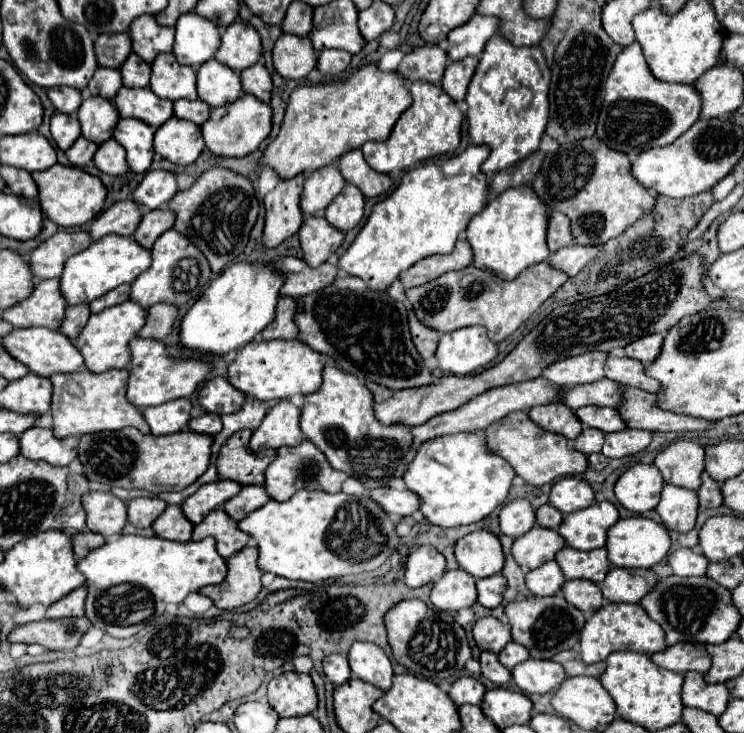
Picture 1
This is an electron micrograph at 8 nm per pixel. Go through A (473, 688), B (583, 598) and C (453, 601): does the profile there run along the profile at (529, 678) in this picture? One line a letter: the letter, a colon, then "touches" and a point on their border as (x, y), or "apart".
A: apart
B: apart
C: apart

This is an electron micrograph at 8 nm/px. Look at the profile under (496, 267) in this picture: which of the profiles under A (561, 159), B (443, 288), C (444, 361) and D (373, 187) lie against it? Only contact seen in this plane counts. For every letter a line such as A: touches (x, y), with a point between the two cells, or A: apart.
A: touches (539, 197)
B: touches (502, 278)
C: apart
D: apart

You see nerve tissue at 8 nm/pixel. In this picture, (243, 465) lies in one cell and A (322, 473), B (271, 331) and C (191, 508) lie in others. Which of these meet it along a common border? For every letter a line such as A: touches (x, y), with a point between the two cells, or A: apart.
A: touches (263, 473)
B: apart
C: touches (231, 480)

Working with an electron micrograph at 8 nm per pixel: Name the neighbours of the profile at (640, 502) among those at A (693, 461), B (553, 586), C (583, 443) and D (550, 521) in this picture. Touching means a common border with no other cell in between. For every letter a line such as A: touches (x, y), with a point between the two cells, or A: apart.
A: touches (660, 472)
B: apart
C: apart
D: apart

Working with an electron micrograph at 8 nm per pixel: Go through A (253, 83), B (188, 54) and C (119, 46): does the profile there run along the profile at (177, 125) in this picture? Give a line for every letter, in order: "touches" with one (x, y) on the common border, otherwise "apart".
A: apart
B: apart
C: apart

